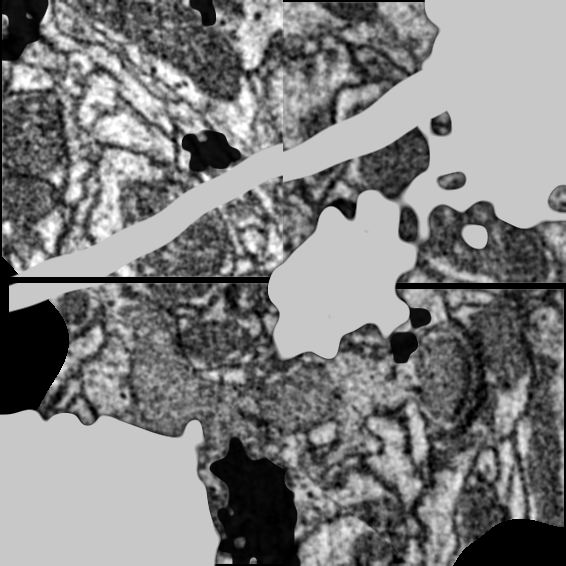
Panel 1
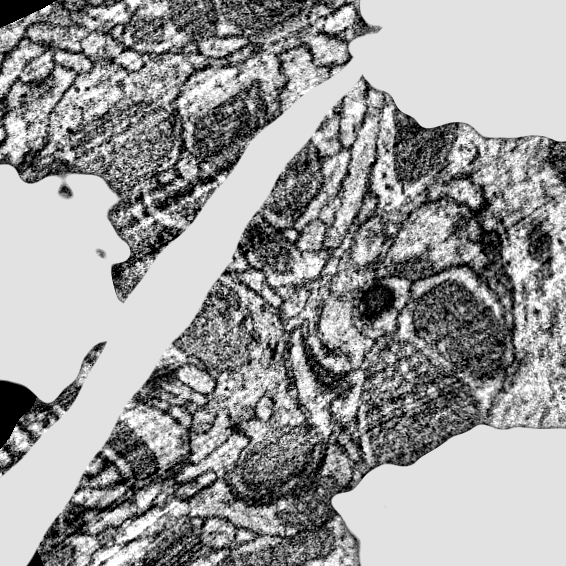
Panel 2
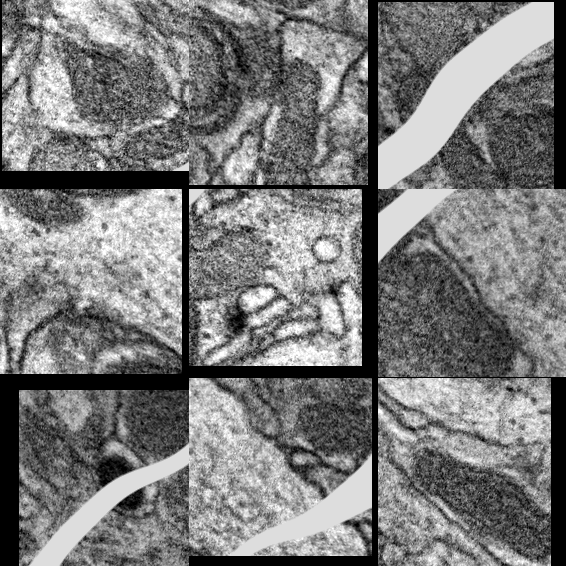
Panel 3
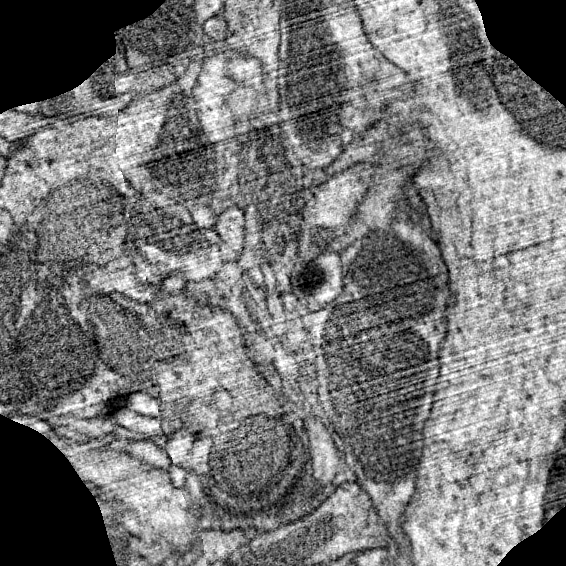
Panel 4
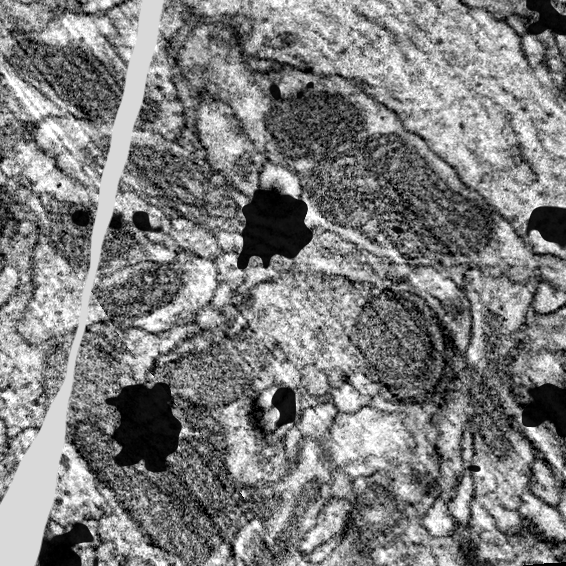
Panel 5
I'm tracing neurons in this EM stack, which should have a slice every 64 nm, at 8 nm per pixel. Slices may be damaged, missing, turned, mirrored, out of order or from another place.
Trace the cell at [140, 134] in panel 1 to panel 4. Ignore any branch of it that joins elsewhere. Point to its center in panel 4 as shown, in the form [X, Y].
[213, 88]

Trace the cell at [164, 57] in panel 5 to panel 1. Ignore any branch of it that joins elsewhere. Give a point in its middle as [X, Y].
[170, 43]

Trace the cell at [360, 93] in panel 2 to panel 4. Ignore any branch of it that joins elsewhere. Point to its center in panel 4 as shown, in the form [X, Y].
[241, 104]

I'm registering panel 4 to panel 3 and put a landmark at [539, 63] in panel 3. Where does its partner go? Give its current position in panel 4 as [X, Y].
[125, 294]

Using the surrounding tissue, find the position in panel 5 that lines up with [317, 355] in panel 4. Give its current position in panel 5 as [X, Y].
[338, 231]

